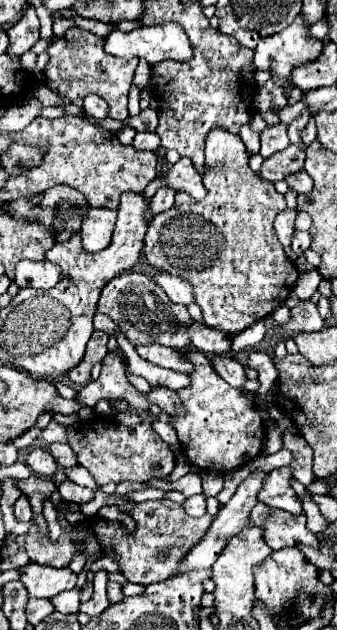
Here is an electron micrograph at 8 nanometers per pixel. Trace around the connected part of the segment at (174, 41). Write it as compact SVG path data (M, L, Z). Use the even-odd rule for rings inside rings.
M161 23L161 25L149 25L149 27L141 27L129 33L123 31L113 31L107 39L105 39L105 51L115 55L115 57L123 57L123 59L131 59L131 57L141 57L145 59L149 65L173 59L173 61L181 61L185 63L187 59L191 59L193 51L191 51L191 43L189 37L185 35L183 27L179 23Z

